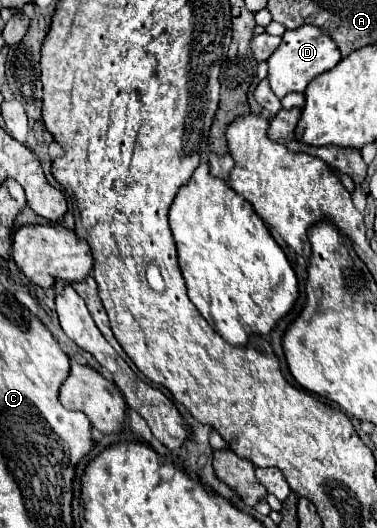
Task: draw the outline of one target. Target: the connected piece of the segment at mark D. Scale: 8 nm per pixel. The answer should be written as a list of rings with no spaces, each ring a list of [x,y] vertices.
[[[300,26],[296,30],[286,30],[282,44],[268,58],[268,82],[278,98],[284,98],[290,92],[304,92],[314,76],[334,68],[342,60],[336,42],[316,26]]]

